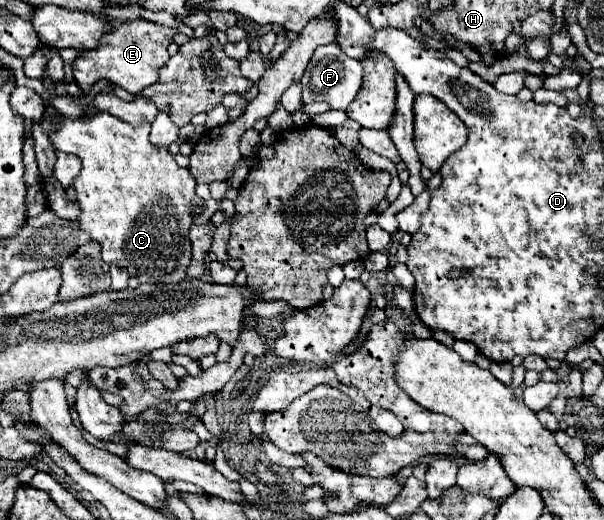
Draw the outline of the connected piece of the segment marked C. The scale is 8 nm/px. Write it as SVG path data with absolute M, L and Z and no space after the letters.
M96 113L92 119L68 119L68 117L62 117L60 121L60 129L56 129L56 133L50 135L50 141L52 145L58 149L58 151L64 151L64 153L74 153L76 157L80 157L82 161L82 169L78 173L78 177L72 181L72 187L76 189L76 201L80 205L80 217L78 217L78 223L80 223L80 229L88 231L92 235L94 241L98 241L102 245L102 257L106 263L122 263L130 275L138 277L140 283L170 283L170 281L182 281L186 277L186 269L190 265L190 259L192 259L192 245L188 241L188 231L190 231L190 225L192 225L192 215L190 215L190 203L202 203L202 199L196 195L196 181L192 177L192 173L186 169L186 167L178 167L178 163L174 161L174 155L166 149L166 147L156 147L148 141L148 135L150 135L150 125L140 125L140 127L134 127L134 125L128 125L126 121L120 121L116 117L112 117L110 113Z

